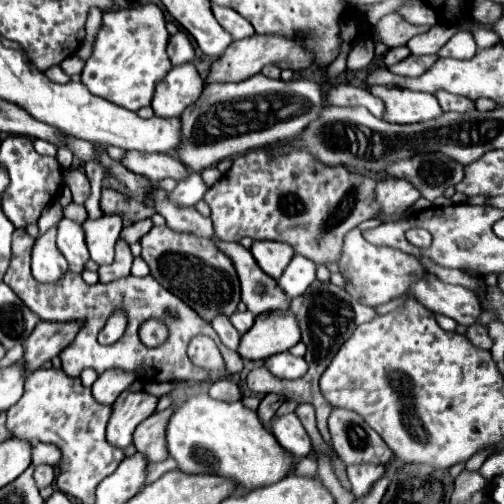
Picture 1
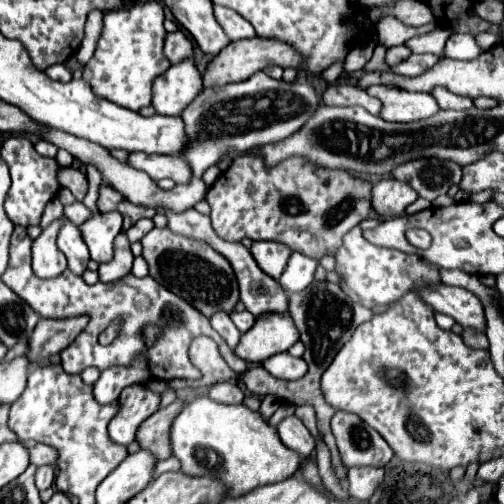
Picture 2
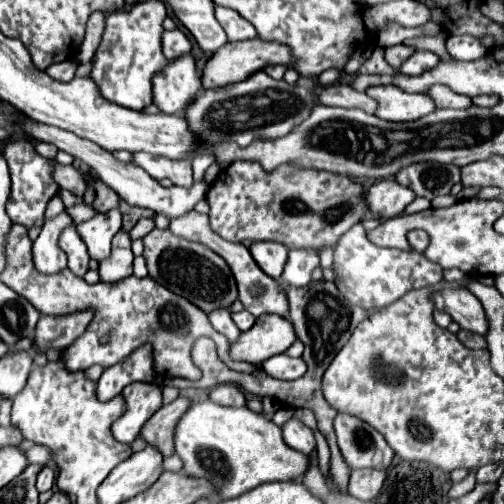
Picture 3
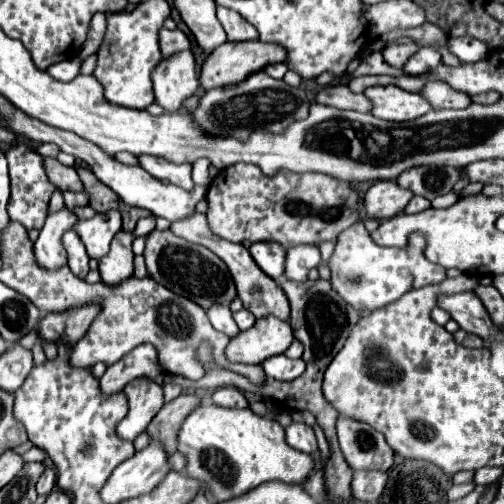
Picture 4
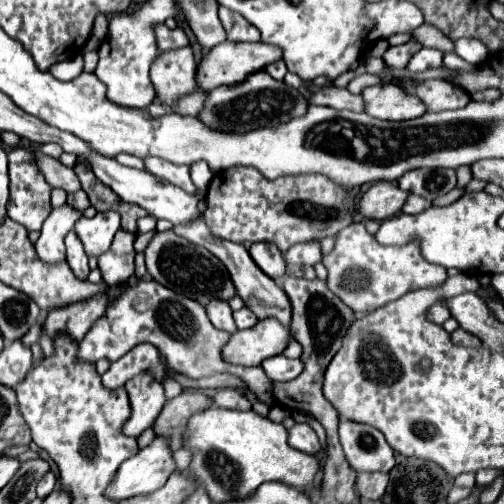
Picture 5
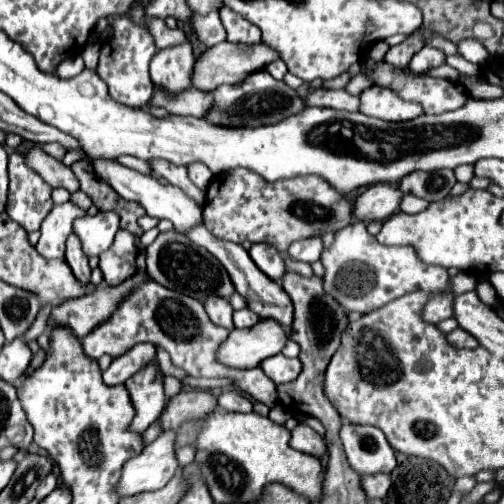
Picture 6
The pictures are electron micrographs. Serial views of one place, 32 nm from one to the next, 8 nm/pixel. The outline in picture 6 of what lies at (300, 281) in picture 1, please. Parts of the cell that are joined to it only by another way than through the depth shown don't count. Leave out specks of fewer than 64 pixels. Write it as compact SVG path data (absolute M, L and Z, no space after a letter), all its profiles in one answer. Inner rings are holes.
M310 236L304 240L296 240L290 244L288 254L296 260L304 260L304 262L314 262L320 260L322 254L322 236Z

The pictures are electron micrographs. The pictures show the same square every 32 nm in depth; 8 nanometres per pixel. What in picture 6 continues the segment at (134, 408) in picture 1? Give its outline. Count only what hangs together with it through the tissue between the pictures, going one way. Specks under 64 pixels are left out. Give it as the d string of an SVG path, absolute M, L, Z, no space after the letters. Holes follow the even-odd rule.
M152 360L152 364L146 364L128 382L124 382L136 408L136 416L132 420L134 432L144 432L160 416L166 400L162 380L164 374L160 372L158 360Z

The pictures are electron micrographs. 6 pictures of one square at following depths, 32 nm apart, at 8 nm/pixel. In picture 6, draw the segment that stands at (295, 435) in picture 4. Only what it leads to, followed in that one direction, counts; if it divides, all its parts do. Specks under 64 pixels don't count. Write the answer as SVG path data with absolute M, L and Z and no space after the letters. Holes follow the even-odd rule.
M296 426L292 430L290 446L298 452L304 452L304 454L310 454L316 458L322 458L326 454L324 438L318 432L314 432L310 426Z

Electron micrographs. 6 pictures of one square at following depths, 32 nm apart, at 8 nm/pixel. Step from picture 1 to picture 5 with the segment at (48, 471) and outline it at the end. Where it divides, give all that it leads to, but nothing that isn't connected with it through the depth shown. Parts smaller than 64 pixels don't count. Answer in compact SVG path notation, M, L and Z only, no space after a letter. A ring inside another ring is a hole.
M48 472L44 476L44 480L40 480L40 484L36 488L36 494L38 494L38 498L46 498L54 488L56 488L56 476L54 476L54 472Z

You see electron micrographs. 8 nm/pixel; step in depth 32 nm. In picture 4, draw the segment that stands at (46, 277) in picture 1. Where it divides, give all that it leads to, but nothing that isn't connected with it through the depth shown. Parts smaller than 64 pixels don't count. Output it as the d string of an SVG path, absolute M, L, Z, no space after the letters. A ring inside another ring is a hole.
M62 208L48 216L46 224L40 230L40 238L34 242L36 260L40 266L54 270L66 264L66 250L62 246L62 236L78 222L76 214L68 208Z

